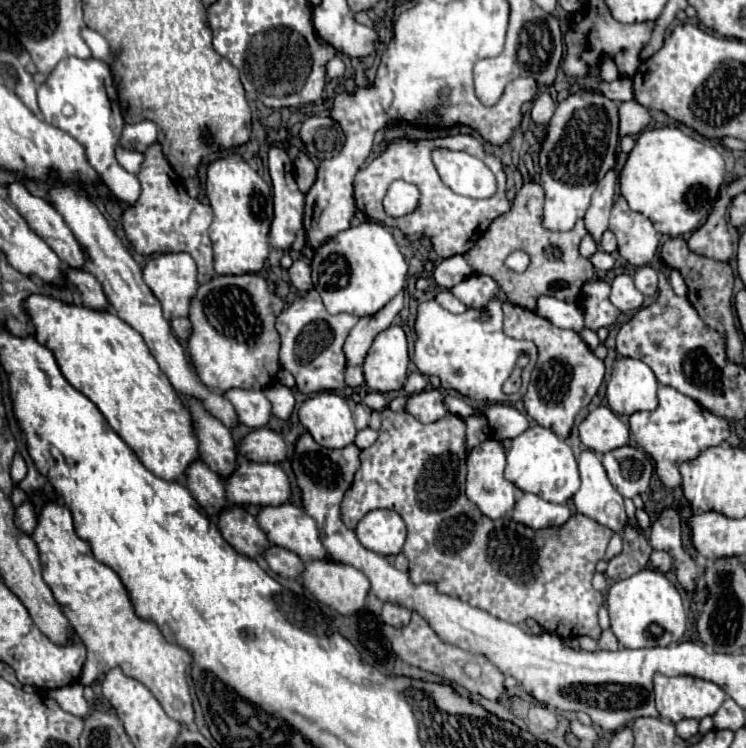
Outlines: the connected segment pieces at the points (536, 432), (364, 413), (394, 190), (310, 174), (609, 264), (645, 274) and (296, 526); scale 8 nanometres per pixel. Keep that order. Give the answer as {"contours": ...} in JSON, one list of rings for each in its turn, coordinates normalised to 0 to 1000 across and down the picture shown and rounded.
{"contours":[[[[713,568],[700,582],[686,587],[676,635],[694,654],[716,659],[740,672],[761,672],[764,664],[777,651],[772,611],[767,606],[764,595],[753,584],[748,584],[745,579],[740,579],[737,574],[724,571],[724,568]]],[[[480,539],[477,547],[475,547],[475,560],[477,560],[477,571],[480,574],[491,574],[493,563],[496,563],[496,547],[491,541]]],[[[528,242],[517,258],[517,285],[523,290],[539,290],[560,277],[563,255],[552,245]]],[[[402,205],[399,213],[394,215],[394,221],[397,221],[397,245],[399,245],[399,253],[405,258],[410,258],[418,250],[421,239],[424,239],[424,221],[413,213],[410,205]]],[[[799,336],[799,338],[791,344],[791,349],[794,349],[794,354],[796,354],[799,360],[804,360],[804,362],[818,362],[818,360],[823,357],[823,346],[820,346],[820,341],[812,338],[812,336]]],[[[858,357],[850,368],[850,381],[855,389],[861,389],[863,394],[879,394],[882,389],[882,368],[874,357]]],[[[381,672],[378,678],[351,678],[346,686],[346,702],[365,729],[397,739],[405,750],[440,745],[424,697],[394,672]]]]}

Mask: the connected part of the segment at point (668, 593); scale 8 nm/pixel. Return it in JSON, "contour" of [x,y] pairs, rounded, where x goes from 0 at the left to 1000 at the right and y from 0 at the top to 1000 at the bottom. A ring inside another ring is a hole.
{"contour":[[[874,758],[858,761],[853,769],[826,777],[812,795],[818,820],[818,838],[834,865],[893,865],[912,857],[920,844],[920,814],[909,785],[887,766]]]}

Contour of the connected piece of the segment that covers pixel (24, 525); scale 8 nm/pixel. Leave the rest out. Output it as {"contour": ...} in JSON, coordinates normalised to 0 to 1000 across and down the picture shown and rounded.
{"contour":[[[32,670],[27,678],[21,678],[21,702],[27,710],[43,715],[43,710],[48,707],[48,686],[40,670]]]}

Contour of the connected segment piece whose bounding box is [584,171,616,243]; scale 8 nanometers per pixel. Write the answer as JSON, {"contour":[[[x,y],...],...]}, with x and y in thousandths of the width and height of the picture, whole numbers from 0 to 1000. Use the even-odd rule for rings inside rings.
{"contour":[[[818,229],[807,239],[807,245],[802,245],[802,253],[794,261],[794,271],[783,290],[786,309],[794,314],[799,325],[807,320],[810,309],[815,309],[815,293],[823,274],[823,263],[826,263],[823,247],[826,247],[826,229]]]}

